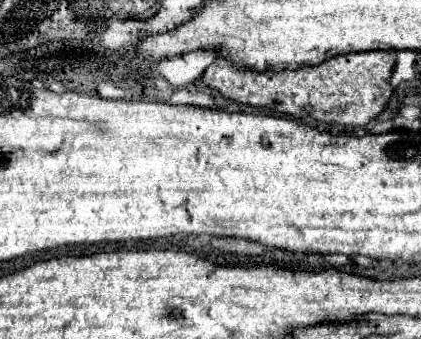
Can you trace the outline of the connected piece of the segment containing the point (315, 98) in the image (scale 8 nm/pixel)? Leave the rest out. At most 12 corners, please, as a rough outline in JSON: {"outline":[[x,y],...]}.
{"outline":[[396,51],[254,71],[218,59],[204,85],[282,115],[364,127],[392,97]]}

